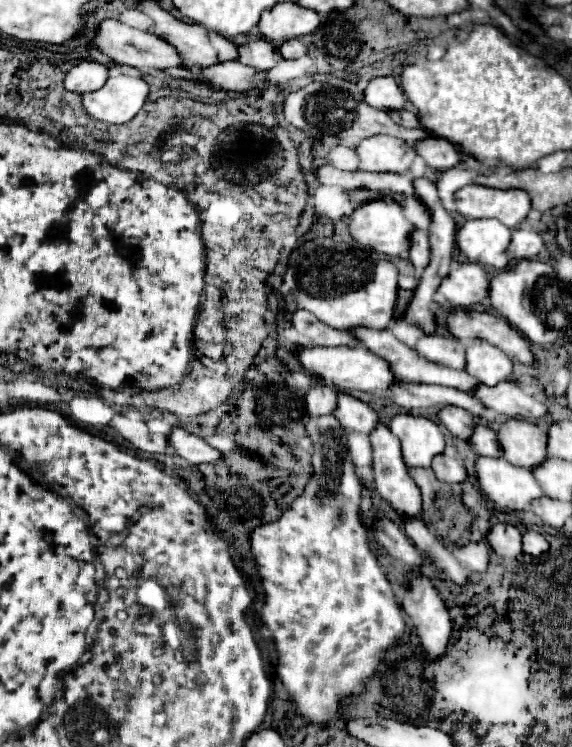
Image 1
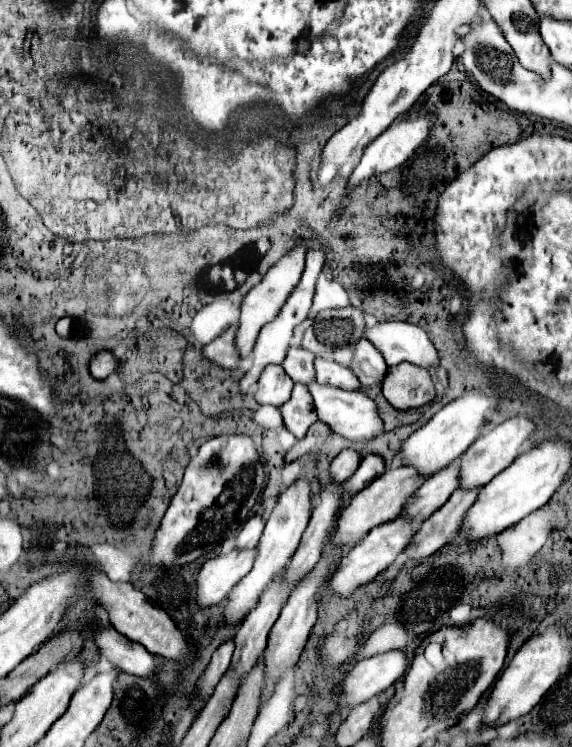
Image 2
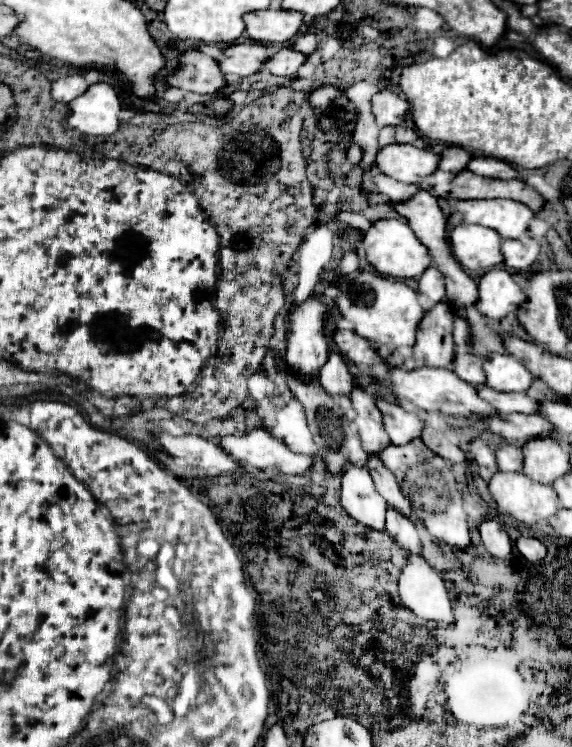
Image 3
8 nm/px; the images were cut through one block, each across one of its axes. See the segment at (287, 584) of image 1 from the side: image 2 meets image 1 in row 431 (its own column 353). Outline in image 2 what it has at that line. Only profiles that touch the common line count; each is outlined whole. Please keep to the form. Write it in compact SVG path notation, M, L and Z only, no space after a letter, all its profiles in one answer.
M354 306L338 310L322 310L314 318L314 334L326 346L352 346L364 336L362 310Z

